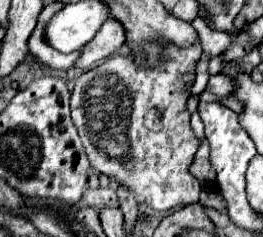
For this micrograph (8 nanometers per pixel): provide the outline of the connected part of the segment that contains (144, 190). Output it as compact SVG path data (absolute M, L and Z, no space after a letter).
M164 38L158 44L166 52L154 68L136 64L128 54L114 56L82 74L74 84L70 108L90 166L136 194L152 210L172 210L198 202L202 190L188 170L200 140L190 128L186 108L202 48L200 40L190 48L178 48Z

